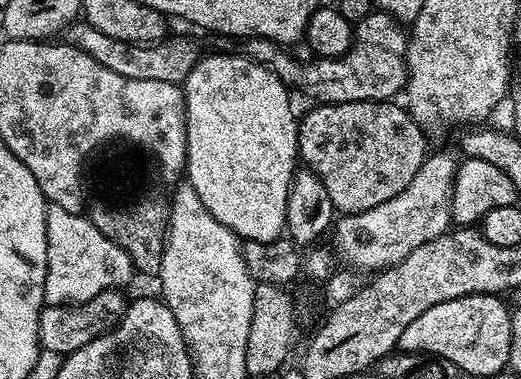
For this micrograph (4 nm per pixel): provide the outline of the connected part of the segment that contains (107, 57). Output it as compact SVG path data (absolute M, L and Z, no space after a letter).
M75 19L64 30L65 44L84 51L84 55L92 55L92 59L96 59L100 67L108 67L108 71L116 71L116 75L124 75L124 79L156 79L156 83L172 83L181 86L194 64L198 62L200 50L190 37L172 37L159 41L157 45L137 45L128 43L124 39L112 39L112 35L104 35L102 31L96 31L96 27L92 27L85 19Z

